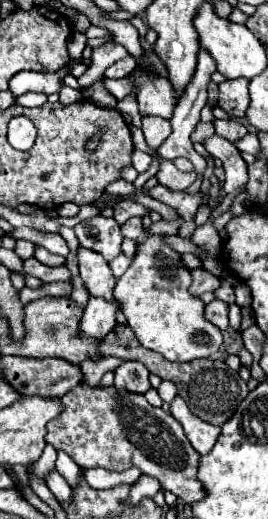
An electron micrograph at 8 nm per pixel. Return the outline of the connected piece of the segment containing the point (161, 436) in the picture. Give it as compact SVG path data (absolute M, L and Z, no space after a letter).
M81 383L63 395L61 403L65 411L47 423L47 443L63 449L79 467L125 471L135 465L185 503L195 503L205 497L205 487L197 479L201 455L187 441L179 421L163 409L149 405L143 395Z

